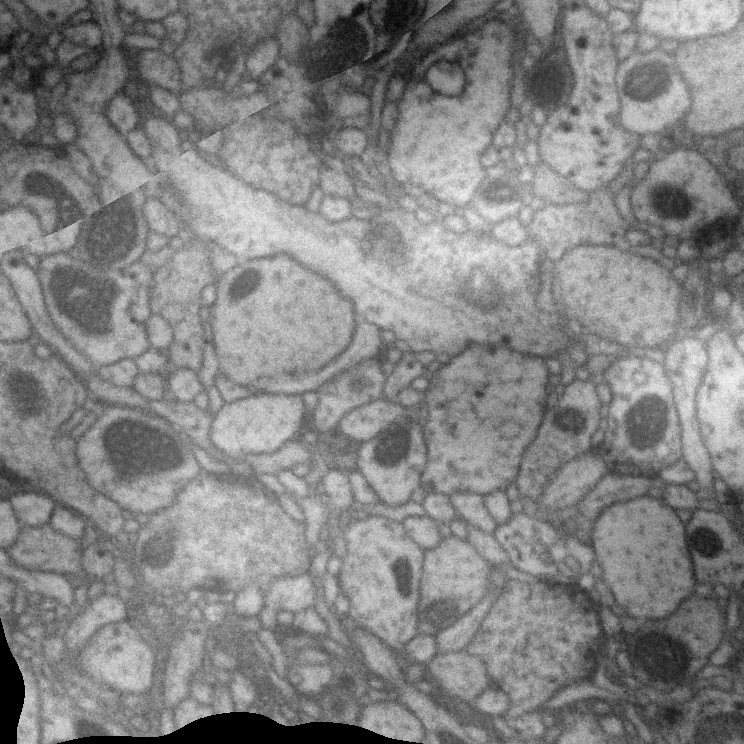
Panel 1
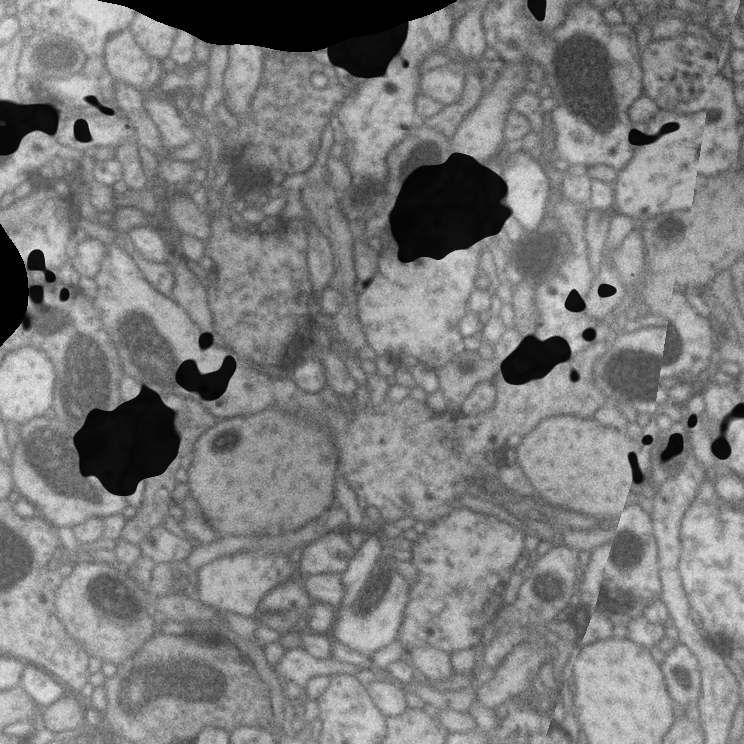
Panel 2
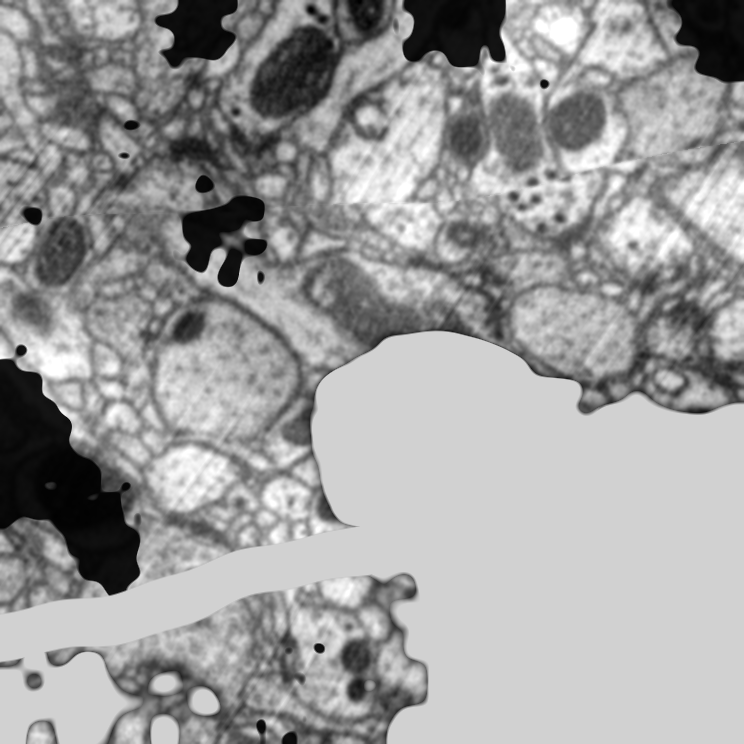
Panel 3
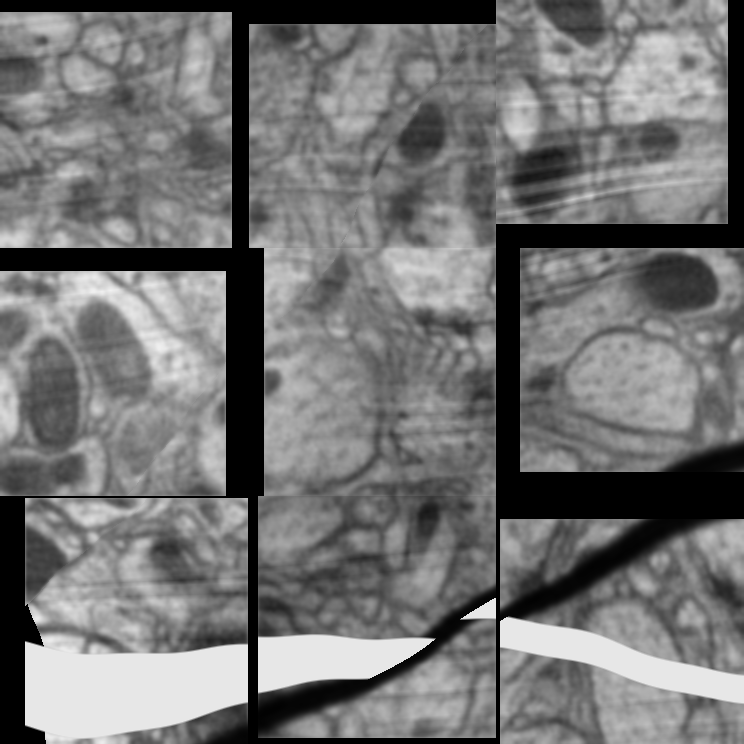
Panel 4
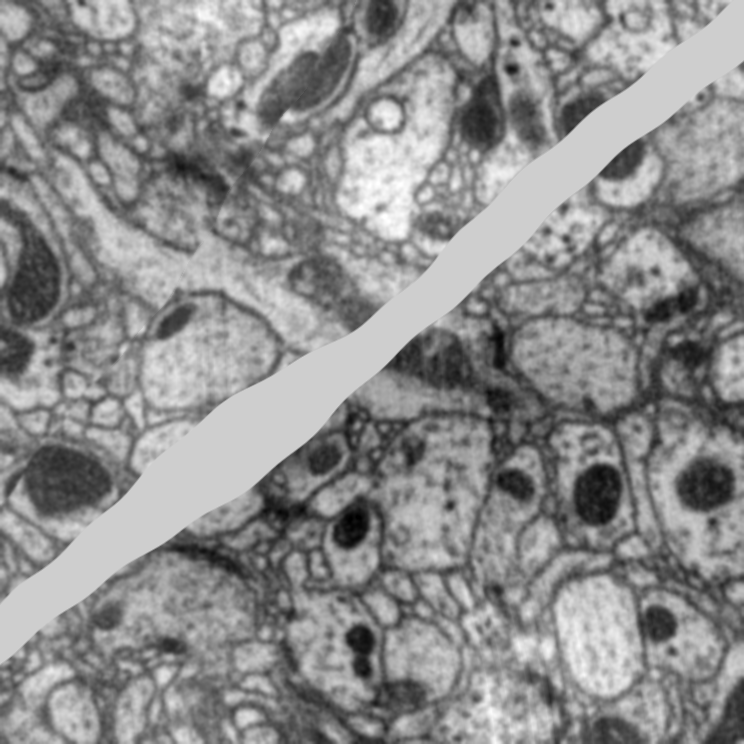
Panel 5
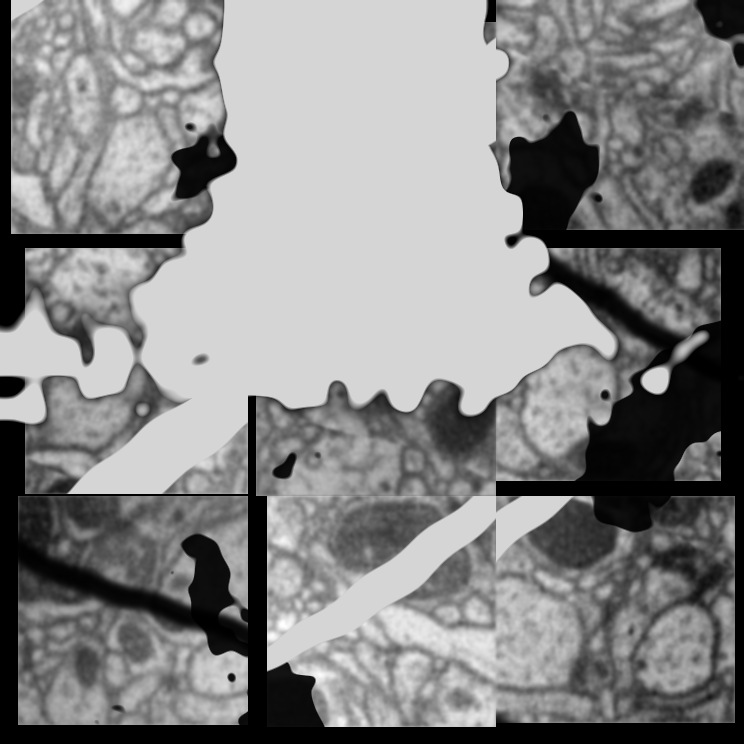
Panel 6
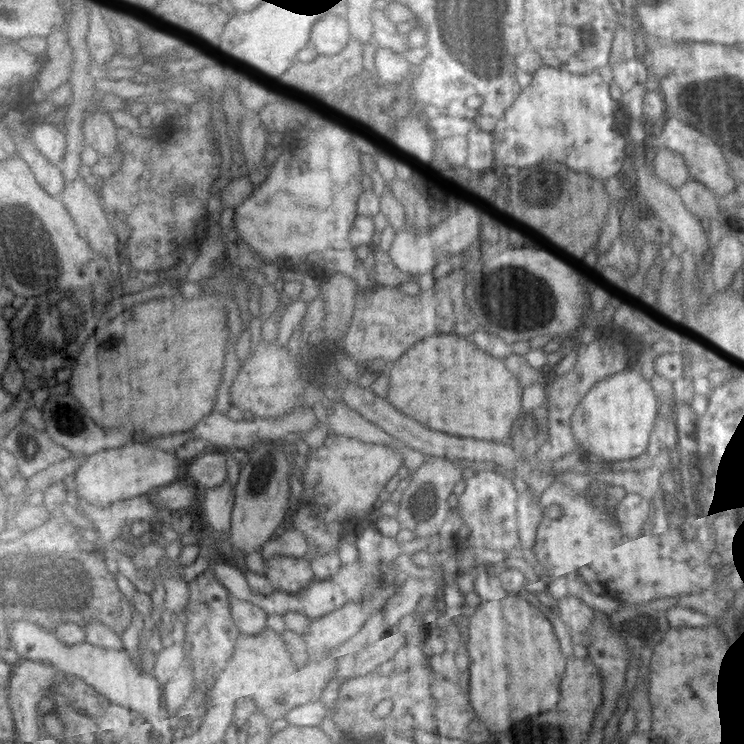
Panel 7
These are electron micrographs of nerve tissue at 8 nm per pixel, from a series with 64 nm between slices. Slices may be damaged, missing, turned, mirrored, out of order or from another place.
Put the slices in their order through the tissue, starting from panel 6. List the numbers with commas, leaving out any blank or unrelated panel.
6, 7, 4, 2, 1, 5, 3

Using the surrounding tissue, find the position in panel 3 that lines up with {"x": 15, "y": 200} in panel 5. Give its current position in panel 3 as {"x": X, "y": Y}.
{"x": 16, "y": 183}

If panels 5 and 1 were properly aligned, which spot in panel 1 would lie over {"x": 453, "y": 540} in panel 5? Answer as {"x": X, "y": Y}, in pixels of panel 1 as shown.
{"x": 498, "y": 469}

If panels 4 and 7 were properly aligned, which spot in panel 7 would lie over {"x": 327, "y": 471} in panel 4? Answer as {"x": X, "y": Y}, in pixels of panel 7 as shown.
{"x": 154, "y": 425}

